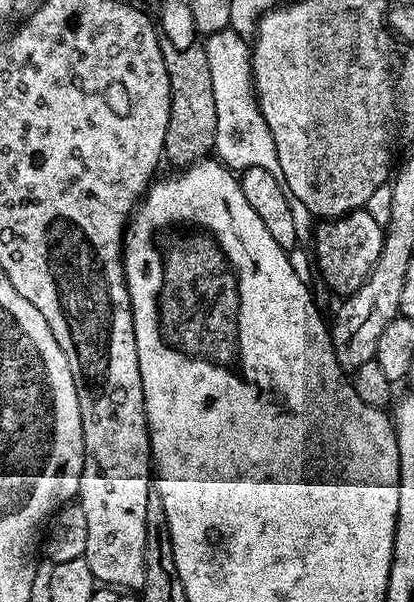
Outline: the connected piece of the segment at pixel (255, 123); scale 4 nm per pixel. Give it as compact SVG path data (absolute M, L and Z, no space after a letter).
M231 29L209 33L203 48L208 55L208 70L211 71L212 94L215 95L216 107L216 142L214 154L218 162L233 172L241 172L252 166L261 166L271 173L277 181L284 182L280 158L276 155L276 144L272 139L268 124L260 114L257 96L254 93L253 72L251 70L252 50L249 43Z

